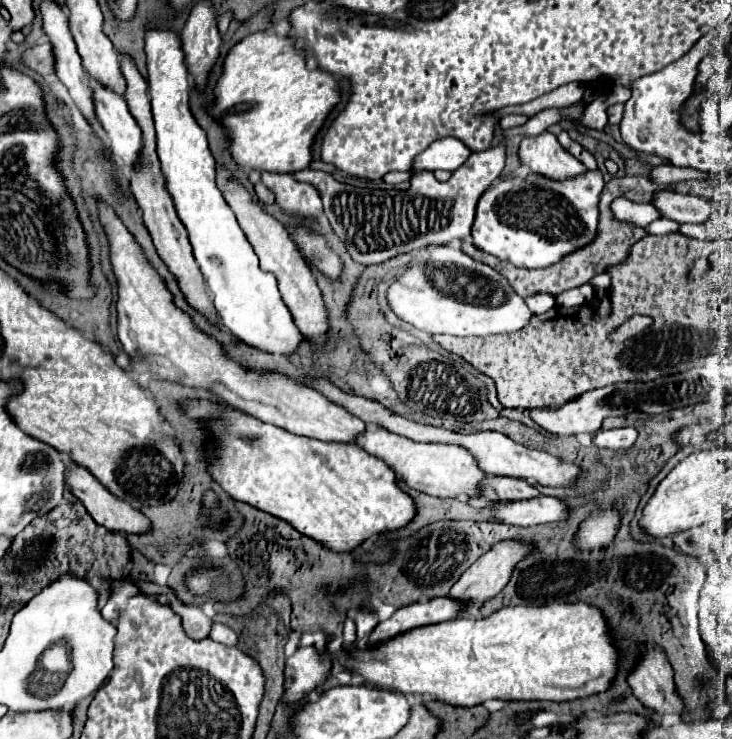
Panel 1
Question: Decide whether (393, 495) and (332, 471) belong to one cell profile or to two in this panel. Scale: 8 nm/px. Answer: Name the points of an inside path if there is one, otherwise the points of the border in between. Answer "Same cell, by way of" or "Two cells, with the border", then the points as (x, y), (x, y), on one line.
Same cell, by way of (373, 497), (354, 503)

